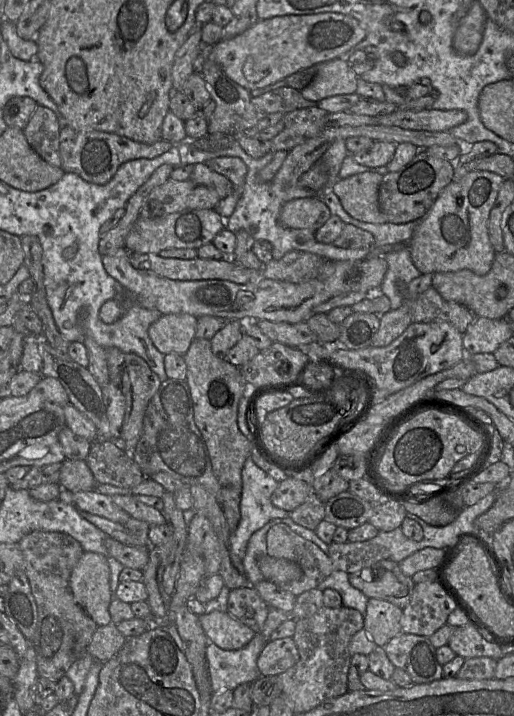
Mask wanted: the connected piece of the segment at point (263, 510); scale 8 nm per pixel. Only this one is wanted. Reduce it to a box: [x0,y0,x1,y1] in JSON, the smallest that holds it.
[228,457,328,560]

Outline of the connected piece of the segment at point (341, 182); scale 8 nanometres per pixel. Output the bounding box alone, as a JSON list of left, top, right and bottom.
[333,171,387,224]

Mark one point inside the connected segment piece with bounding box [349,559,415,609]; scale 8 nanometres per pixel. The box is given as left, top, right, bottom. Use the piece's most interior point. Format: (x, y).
(385, 580)

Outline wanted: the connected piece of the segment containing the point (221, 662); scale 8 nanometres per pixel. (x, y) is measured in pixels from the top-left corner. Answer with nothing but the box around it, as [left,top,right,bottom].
[206,633,267,694]

